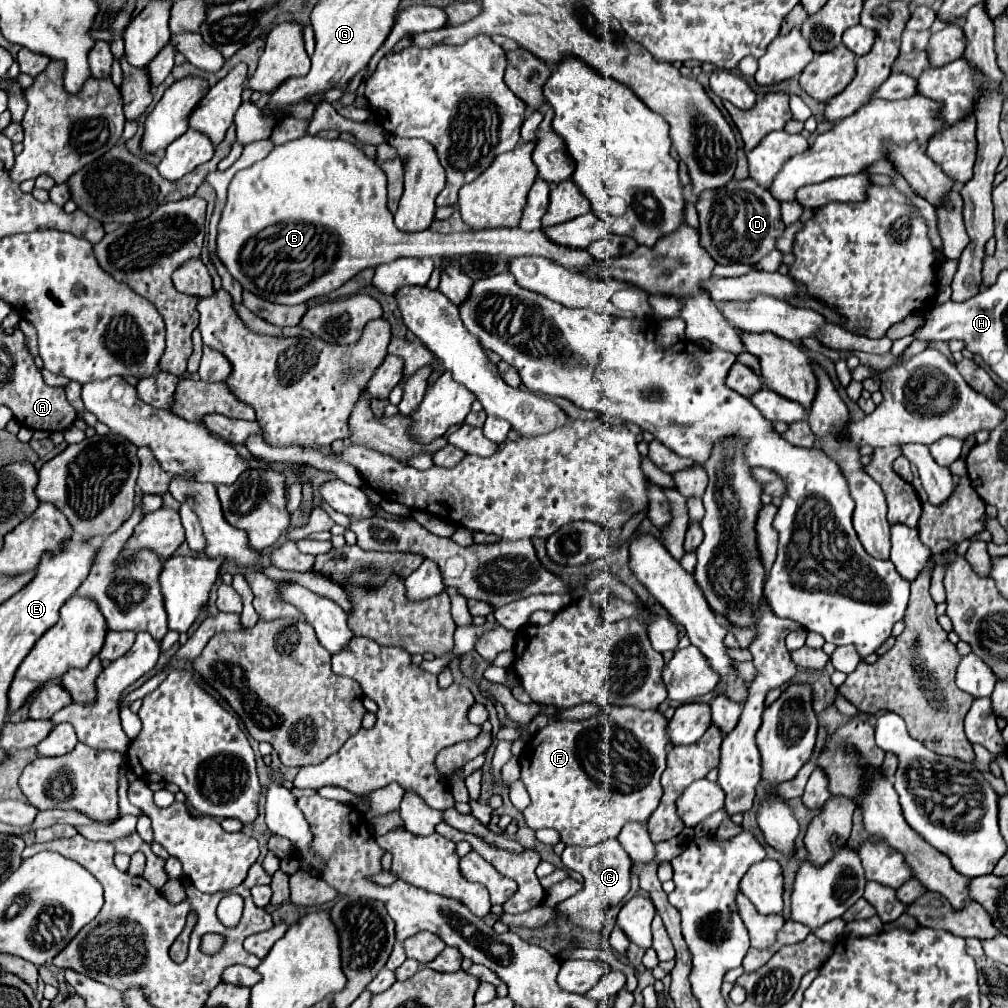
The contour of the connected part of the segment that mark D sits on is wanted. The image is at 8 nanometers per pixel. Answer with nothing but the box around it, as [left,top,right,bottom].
[698,178,784,264]

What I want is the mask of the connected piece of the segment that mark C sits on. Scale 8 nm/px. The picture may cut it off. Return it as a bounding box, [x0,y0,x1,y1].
[556,838,630,934]

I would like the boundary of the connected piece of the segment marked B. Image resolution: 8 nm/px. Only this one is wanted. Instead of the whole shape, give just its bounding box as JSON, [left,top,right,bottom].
[216,136,598,304]

